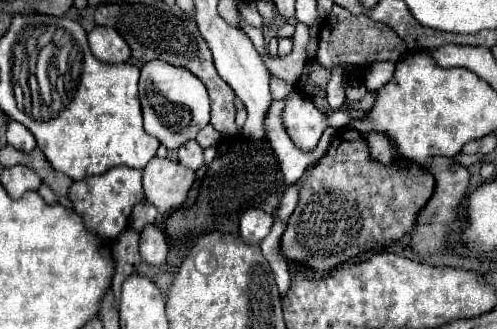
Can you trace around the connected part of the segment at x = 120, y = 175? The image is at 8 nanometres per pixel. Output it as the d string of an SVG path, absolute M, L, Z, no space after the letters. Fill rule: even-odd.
M114 166L102 176L90 176L86 180L74 182L68 194L74 210L82 216L84 226L92 230L98 238L104 242L112 242L128 228L132 208L144 200L142 190L142 170L126 168L126 166Z

